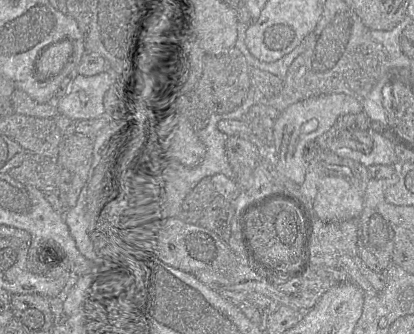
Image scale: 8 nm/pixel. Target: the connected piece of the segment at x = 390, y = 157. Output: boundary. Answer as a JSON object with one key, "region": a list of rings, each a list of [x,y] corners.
{"region":[[[375,131],[372,132],[372,149],[369,153],[350,148],[340,148],[335,150],[334,153],[339,157],[357,161],[367,168],[375,164],[398,164],[394,141]]]}

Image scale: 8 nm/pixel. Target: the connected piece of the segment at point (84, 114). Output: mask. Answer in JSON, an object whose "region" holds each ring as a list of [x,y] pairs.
{"region":[[[110,71],[90,76],[77,74],[69,92],[54,102],[59,114],[76,121],[105,117],[104,95],[113,86],[113,77]]]}

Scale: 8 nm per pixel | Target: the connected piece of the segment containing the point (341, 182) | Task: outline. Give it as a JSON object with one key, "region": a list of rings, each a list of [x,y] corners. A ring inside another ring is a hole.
{"region":[[[326,175],[320,179],[317,195],[310,206],[314,216],[324,222],[358,219],[363,210],[363,197],[344,178]]]}

